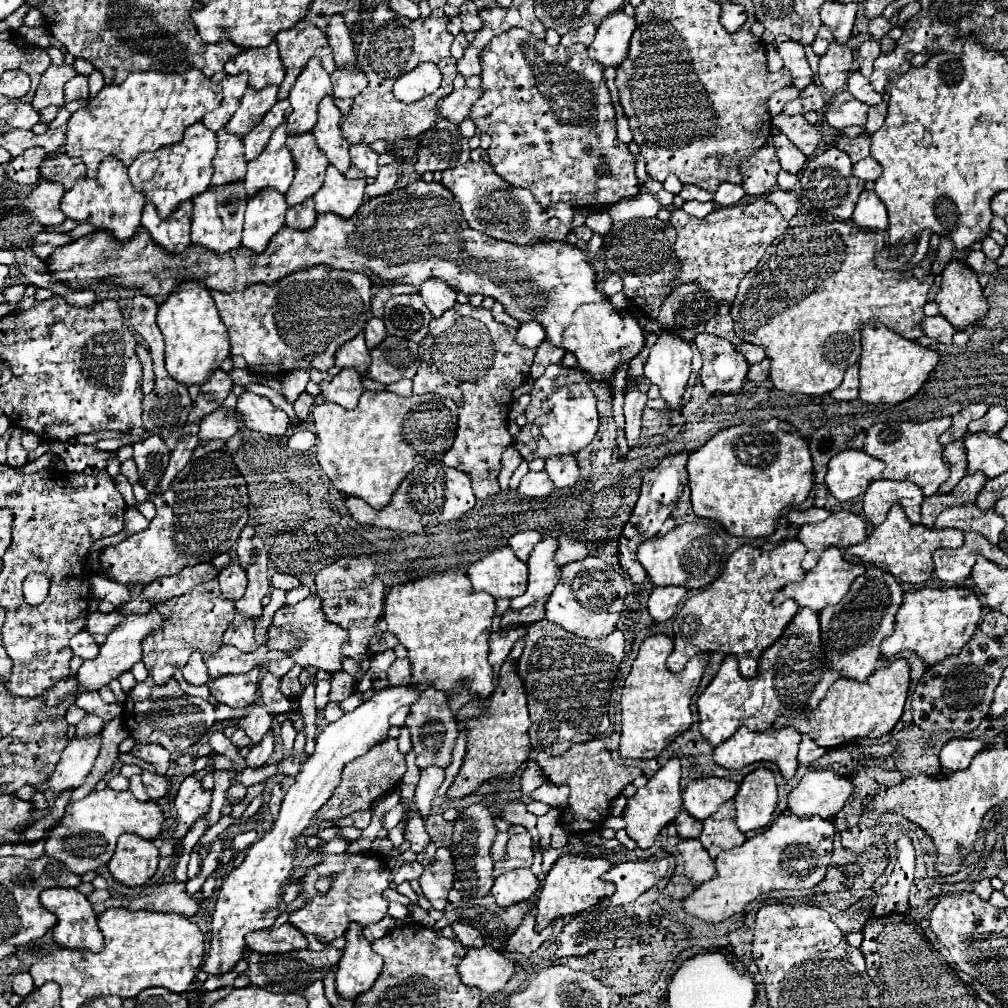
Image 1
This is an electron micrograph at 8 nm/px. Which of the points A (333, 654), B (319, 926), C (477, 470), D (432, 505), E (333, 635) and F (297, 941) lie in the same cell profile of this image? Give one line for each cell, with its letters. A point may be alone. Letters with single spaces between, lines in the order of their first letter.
A E
B
C
D
F

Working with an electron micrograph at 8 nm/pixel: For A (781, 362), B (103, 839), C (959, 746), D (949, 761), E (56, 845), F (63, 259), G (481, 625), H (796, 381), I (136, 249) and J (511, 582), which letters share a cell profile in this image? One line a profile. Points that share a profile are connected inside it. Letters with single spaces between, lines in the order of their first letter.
A H
B E
C D
F I
G
J

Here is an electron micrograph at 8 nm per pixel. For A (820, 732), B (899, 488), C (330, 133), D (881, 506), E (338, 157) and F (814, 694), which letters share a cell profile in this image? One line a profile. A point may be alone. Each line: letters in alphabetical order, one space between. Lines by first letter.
A
B D
C E
F

